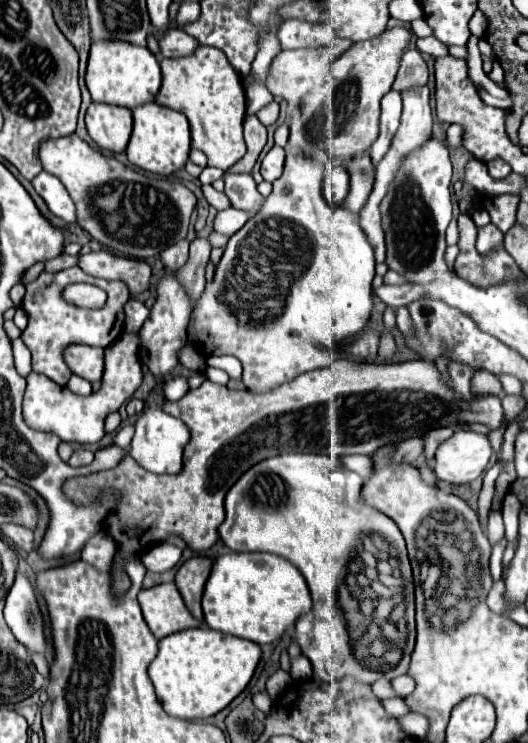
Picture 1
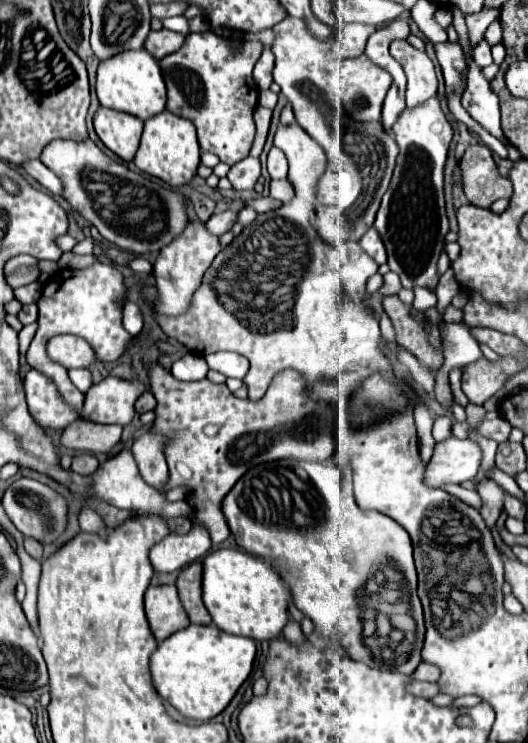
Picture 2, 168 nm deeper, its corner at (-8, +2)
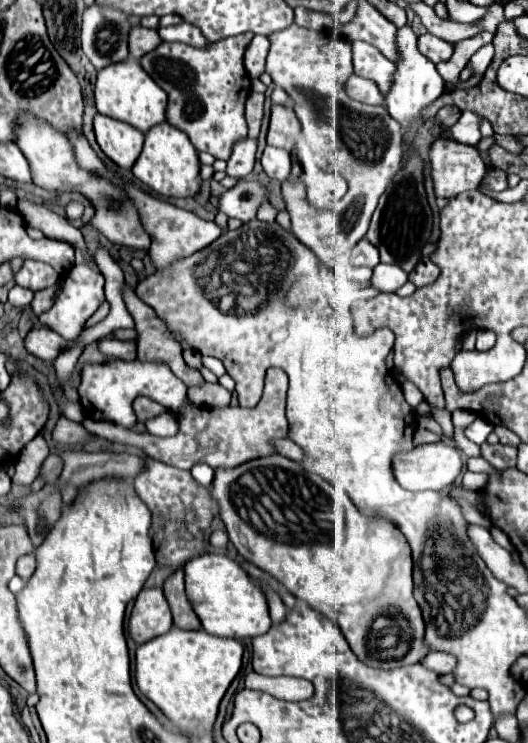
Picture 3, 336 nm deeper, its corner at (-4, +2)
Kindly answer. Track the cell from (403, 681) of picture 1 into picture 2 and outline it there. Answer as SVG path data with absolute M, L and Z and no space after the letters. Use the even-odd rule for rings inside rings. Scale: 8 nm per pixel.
M420 662L420 666L414 672L416 680L426 680L426 682L436 682L438 680L438 668L428 664L428 662Z

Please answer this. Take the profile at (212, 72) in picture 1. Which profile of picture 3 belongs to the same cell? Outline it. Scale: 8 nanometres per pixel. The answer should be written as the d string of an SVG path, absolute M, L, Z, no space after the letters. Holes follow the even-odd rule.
M238 34L212 42L206 48L162 42L154 52L140 58L142 68L168 94L166 120L186 132L198 152L208 152L218 160L228 160L234 144L248 136L244 104L252 82L244 68L244 52L252 38L250 34Z

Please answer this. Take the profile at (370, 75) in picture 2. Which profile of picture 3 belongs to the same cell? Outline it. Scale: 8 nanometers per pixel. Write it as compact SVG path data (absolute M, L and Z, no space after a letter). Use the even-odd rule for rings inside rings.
M352 74L346 80L344 90L352 100L358 100L358 102L364 102L364 104L382 104L382 94L380 94L378 86L370 80L362 78L362 76Z

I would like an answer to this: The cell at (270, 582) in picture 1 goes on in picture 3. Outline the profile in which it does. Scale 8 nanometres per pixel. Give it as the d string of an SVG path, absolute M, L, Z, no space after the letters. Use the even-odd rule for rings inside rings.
M202 554L192 558L186 566L186 594L196 610L202 628L214 636L254 638L266 634L272 626L268 614L268 600L264 590L250 580L248 572L226 554Z

